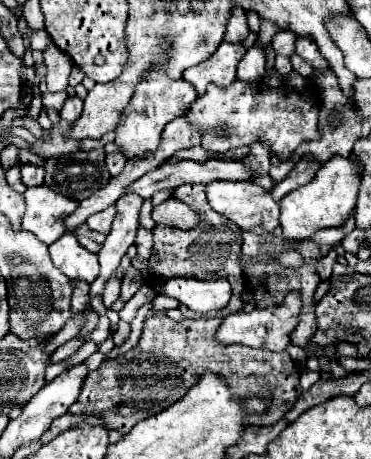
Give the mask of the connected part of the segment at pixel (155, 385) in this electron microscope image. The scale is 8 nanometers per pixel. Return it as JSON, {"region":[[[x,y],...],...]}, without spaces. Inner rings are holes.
{"region":[[[162,313],[148,315],[140,345],[126,355],[102,361],[102,365],[84,379],[80,397],[70,405],[68,413],[102,417],[110,429],[128,433],[138,421],[152,417],[152,413],[160,413],[184,397],[184,393],[206,369],[224,375],[232,391],[240,397],[248,393],[268,393],[272,399],[270,409],[262,413],[262,417],[248,417],[248,425],[274,425],[302,393],[298,383],[298,367],[286,351],[274,353],[246,345],[218,345],[214,341],[214,331],[220,323],[220,317],[184,319],[182,323],[176,323]]]}

